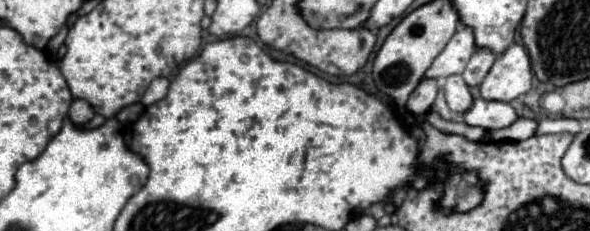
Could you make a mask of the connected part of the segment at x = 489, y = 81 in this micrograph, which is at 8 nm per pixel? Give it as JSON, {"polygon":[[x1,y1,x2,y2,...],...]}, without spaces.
{"polygon":[[511,45,501,53,481,83,481,97,509,103,531,89,531,61,523,45]]}

